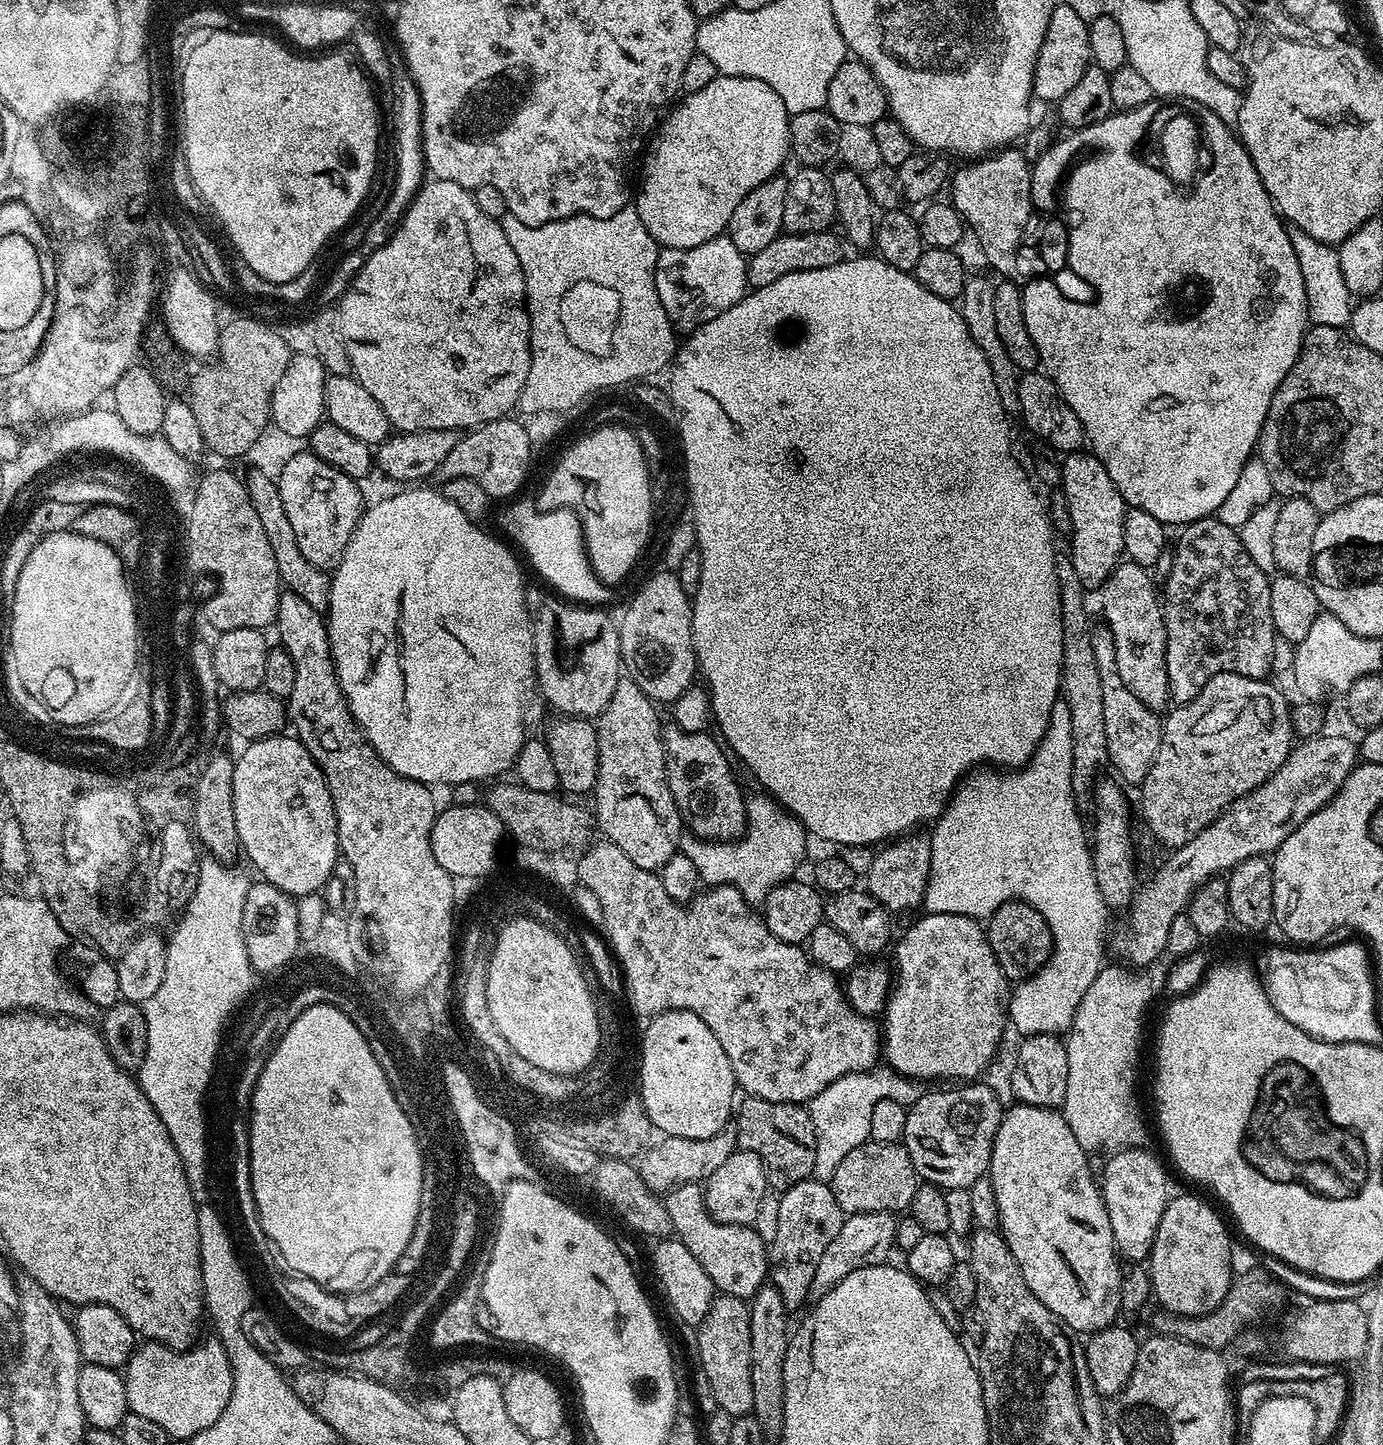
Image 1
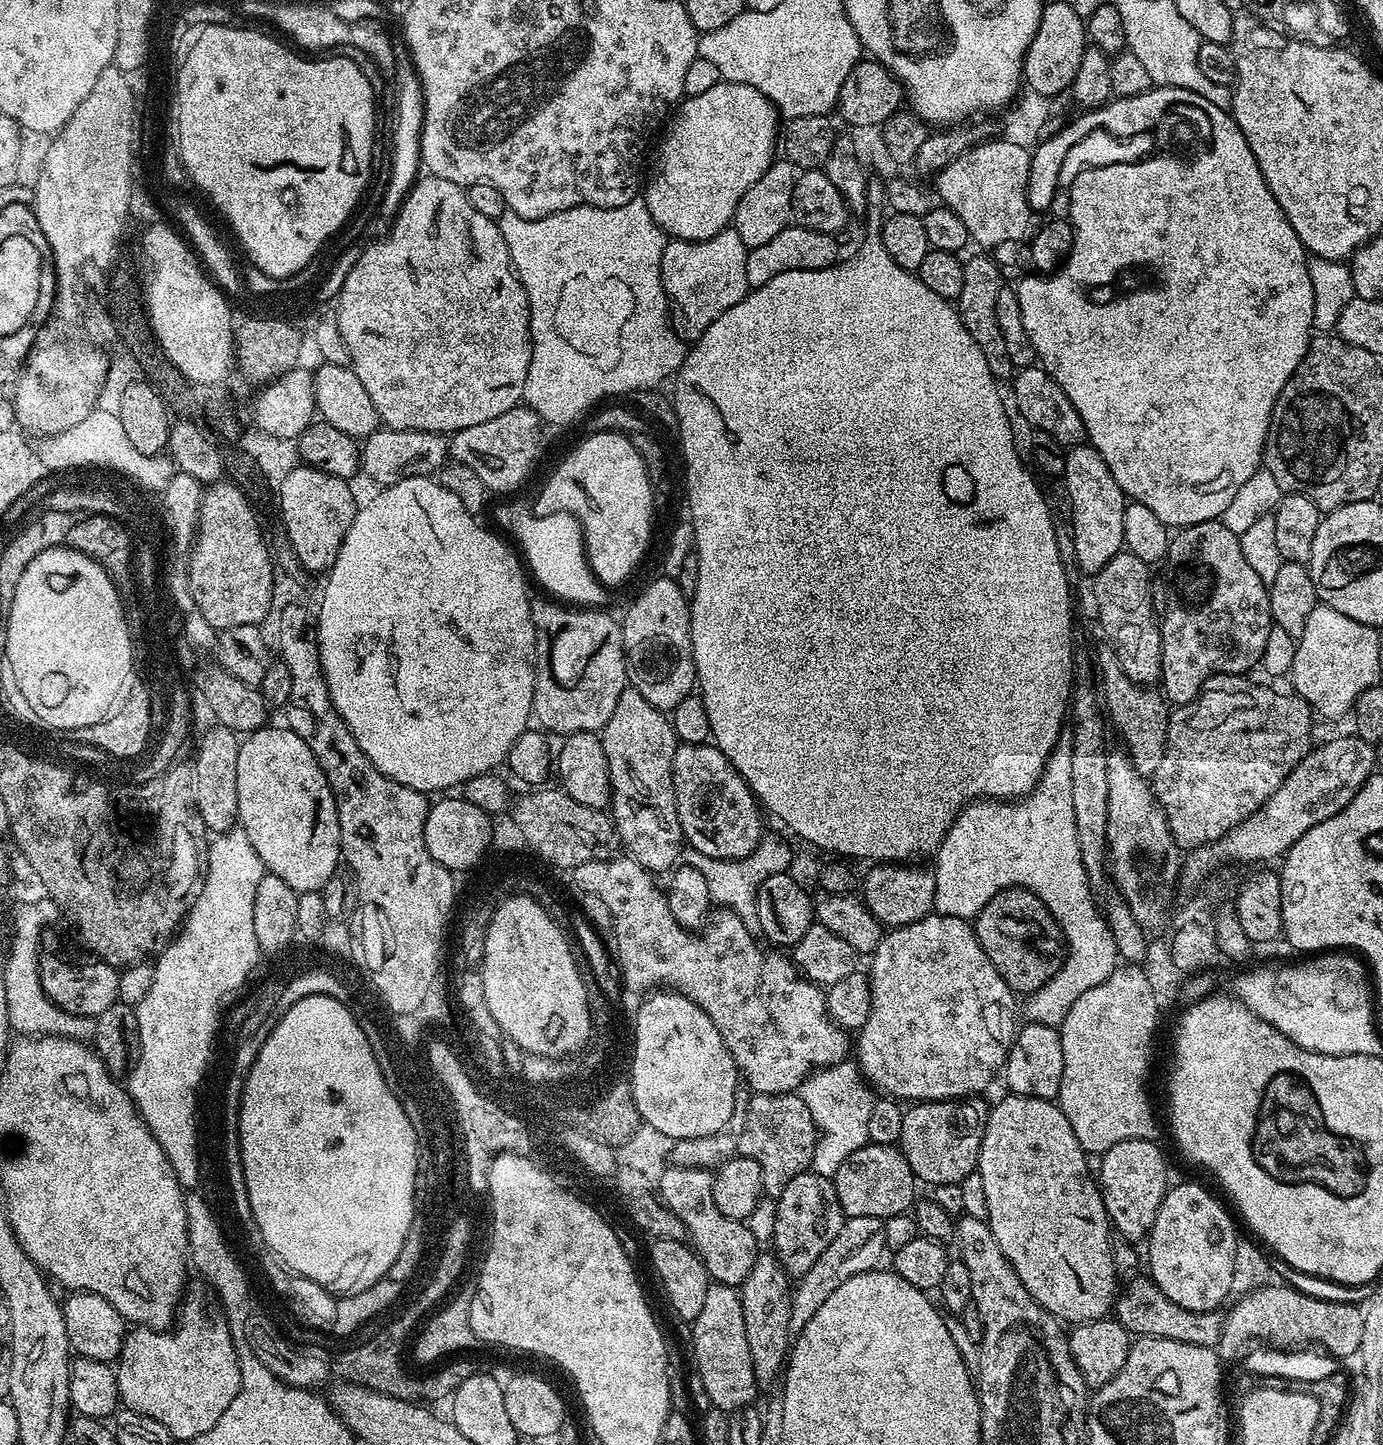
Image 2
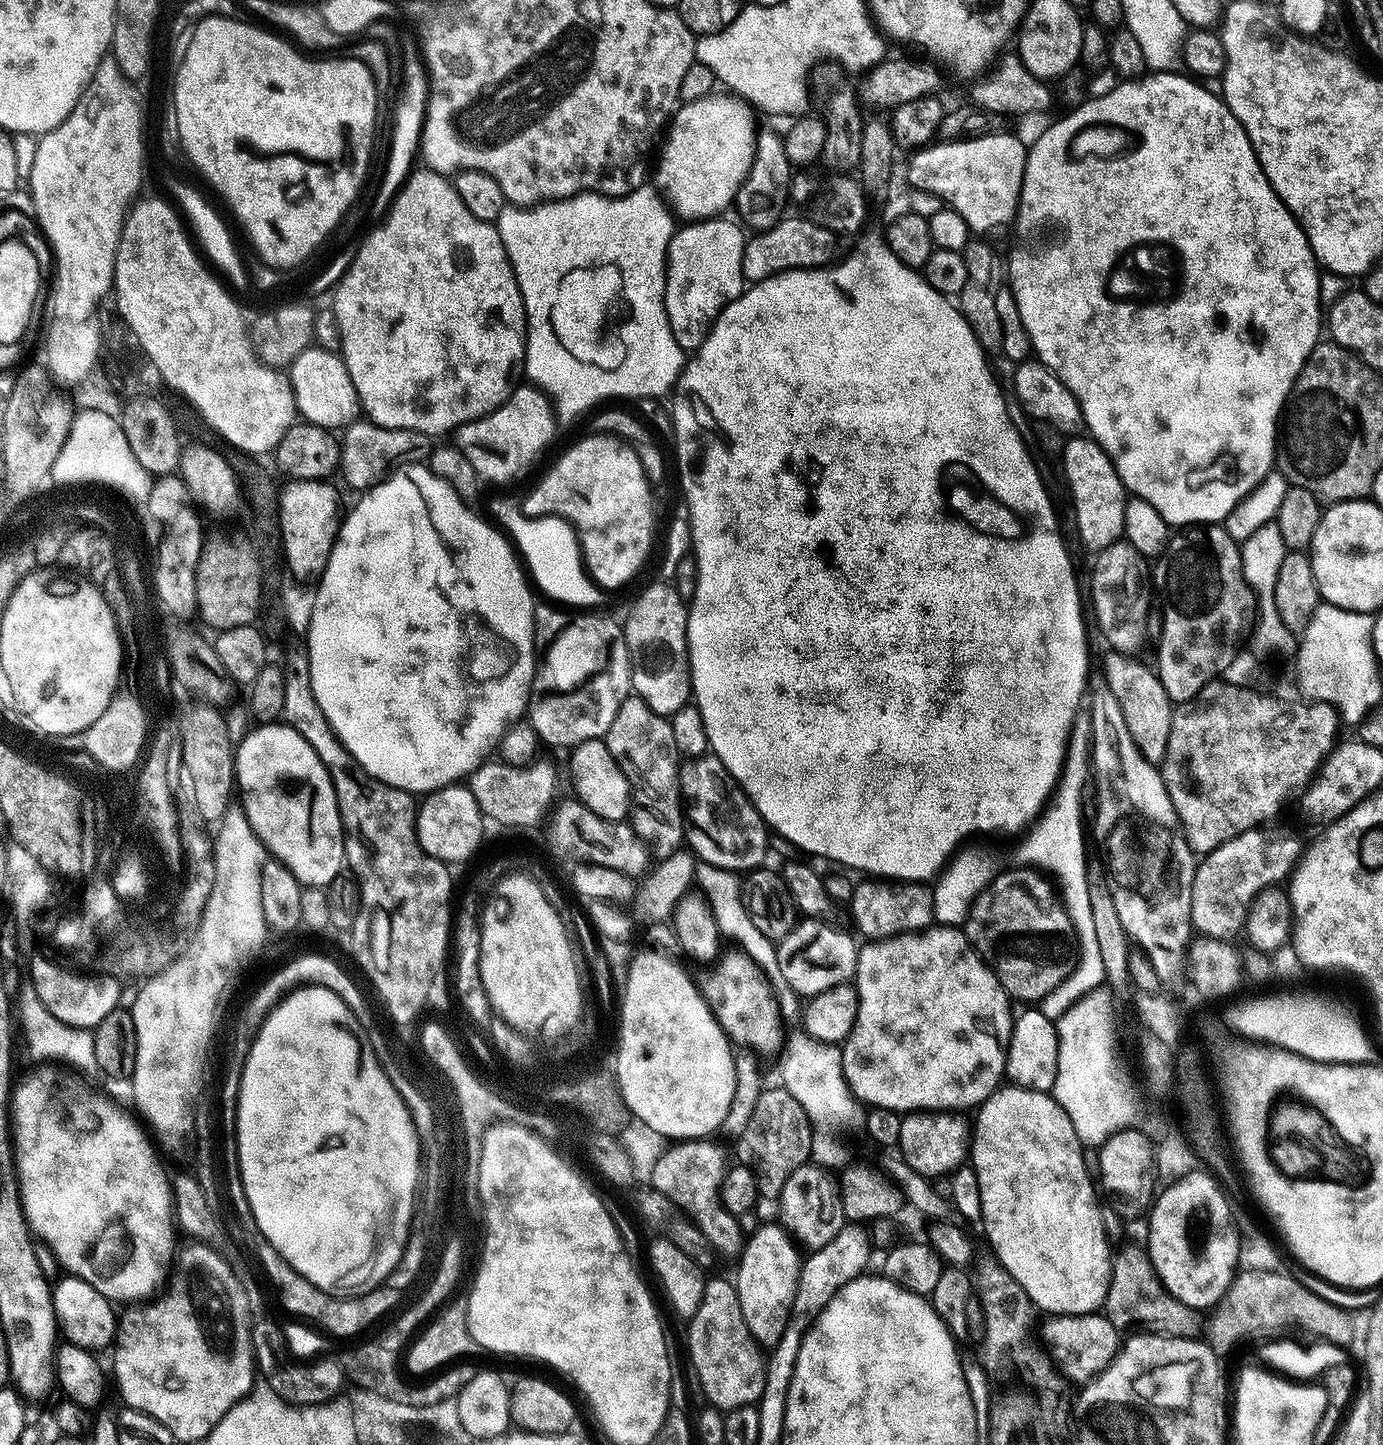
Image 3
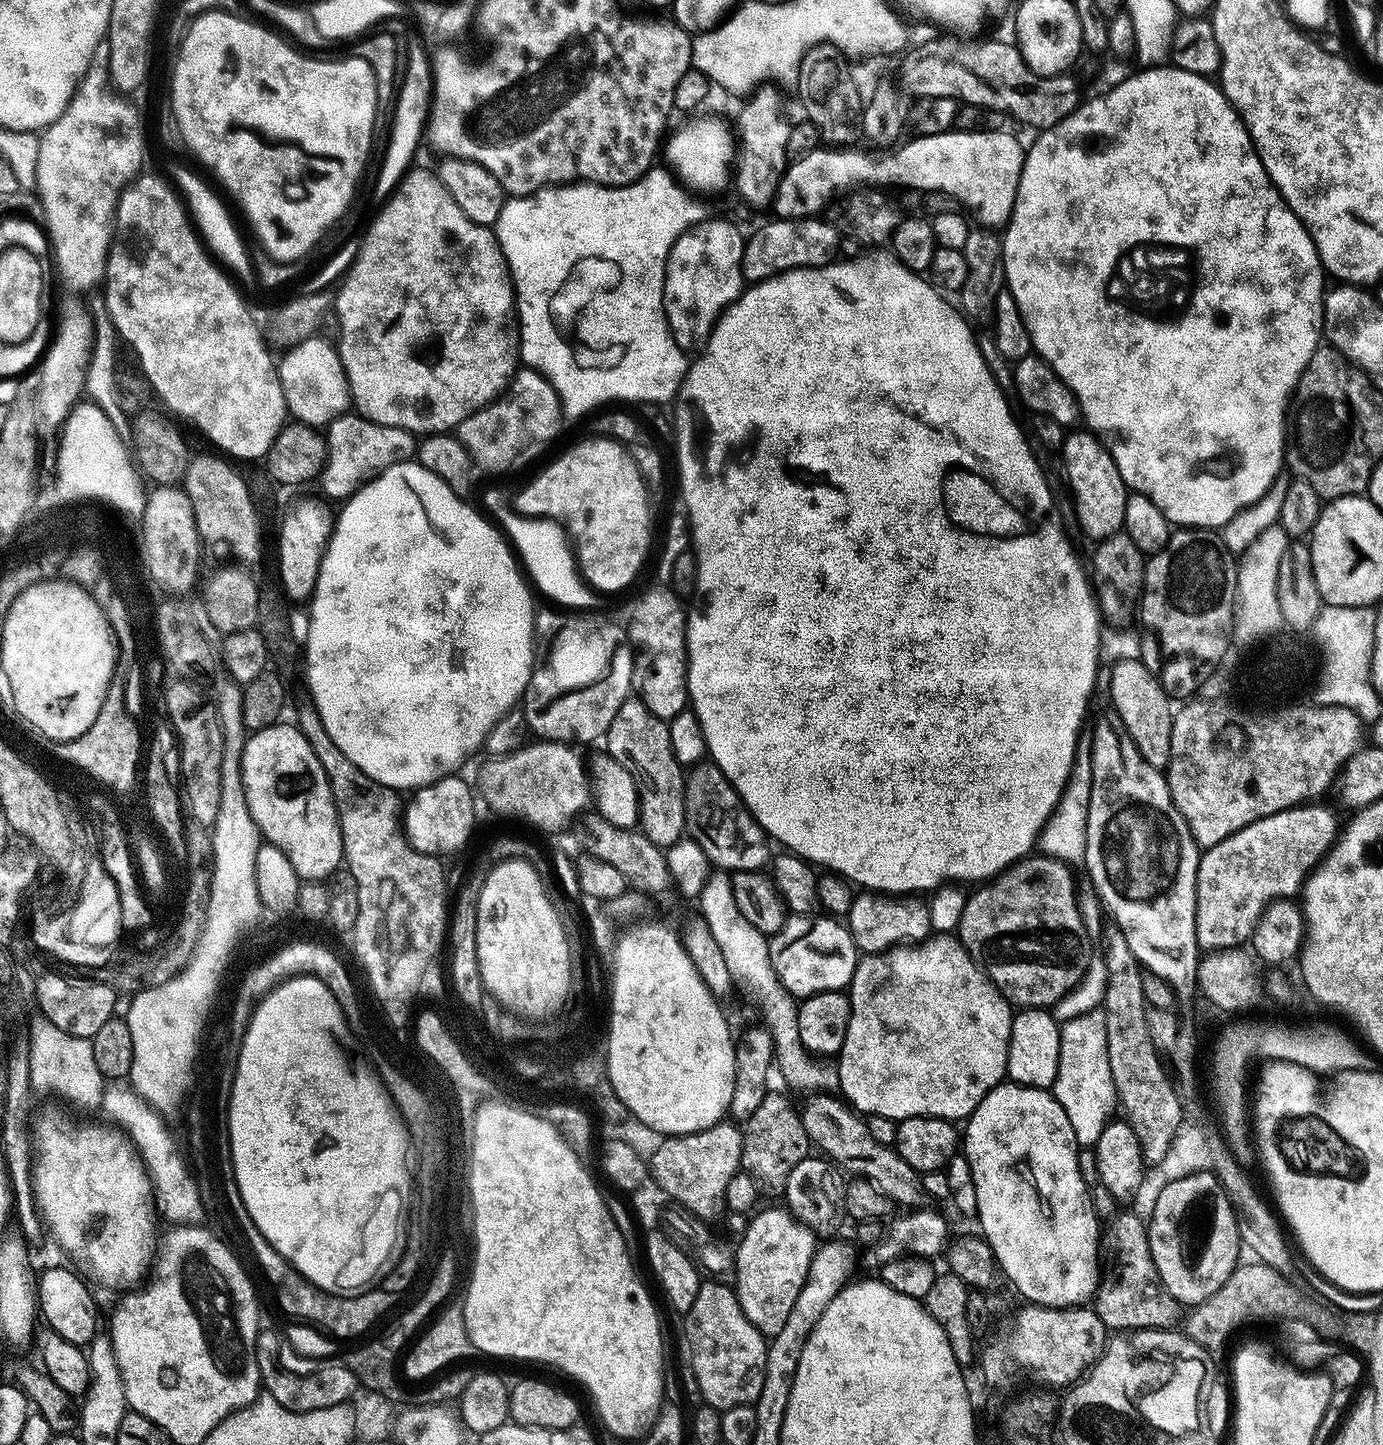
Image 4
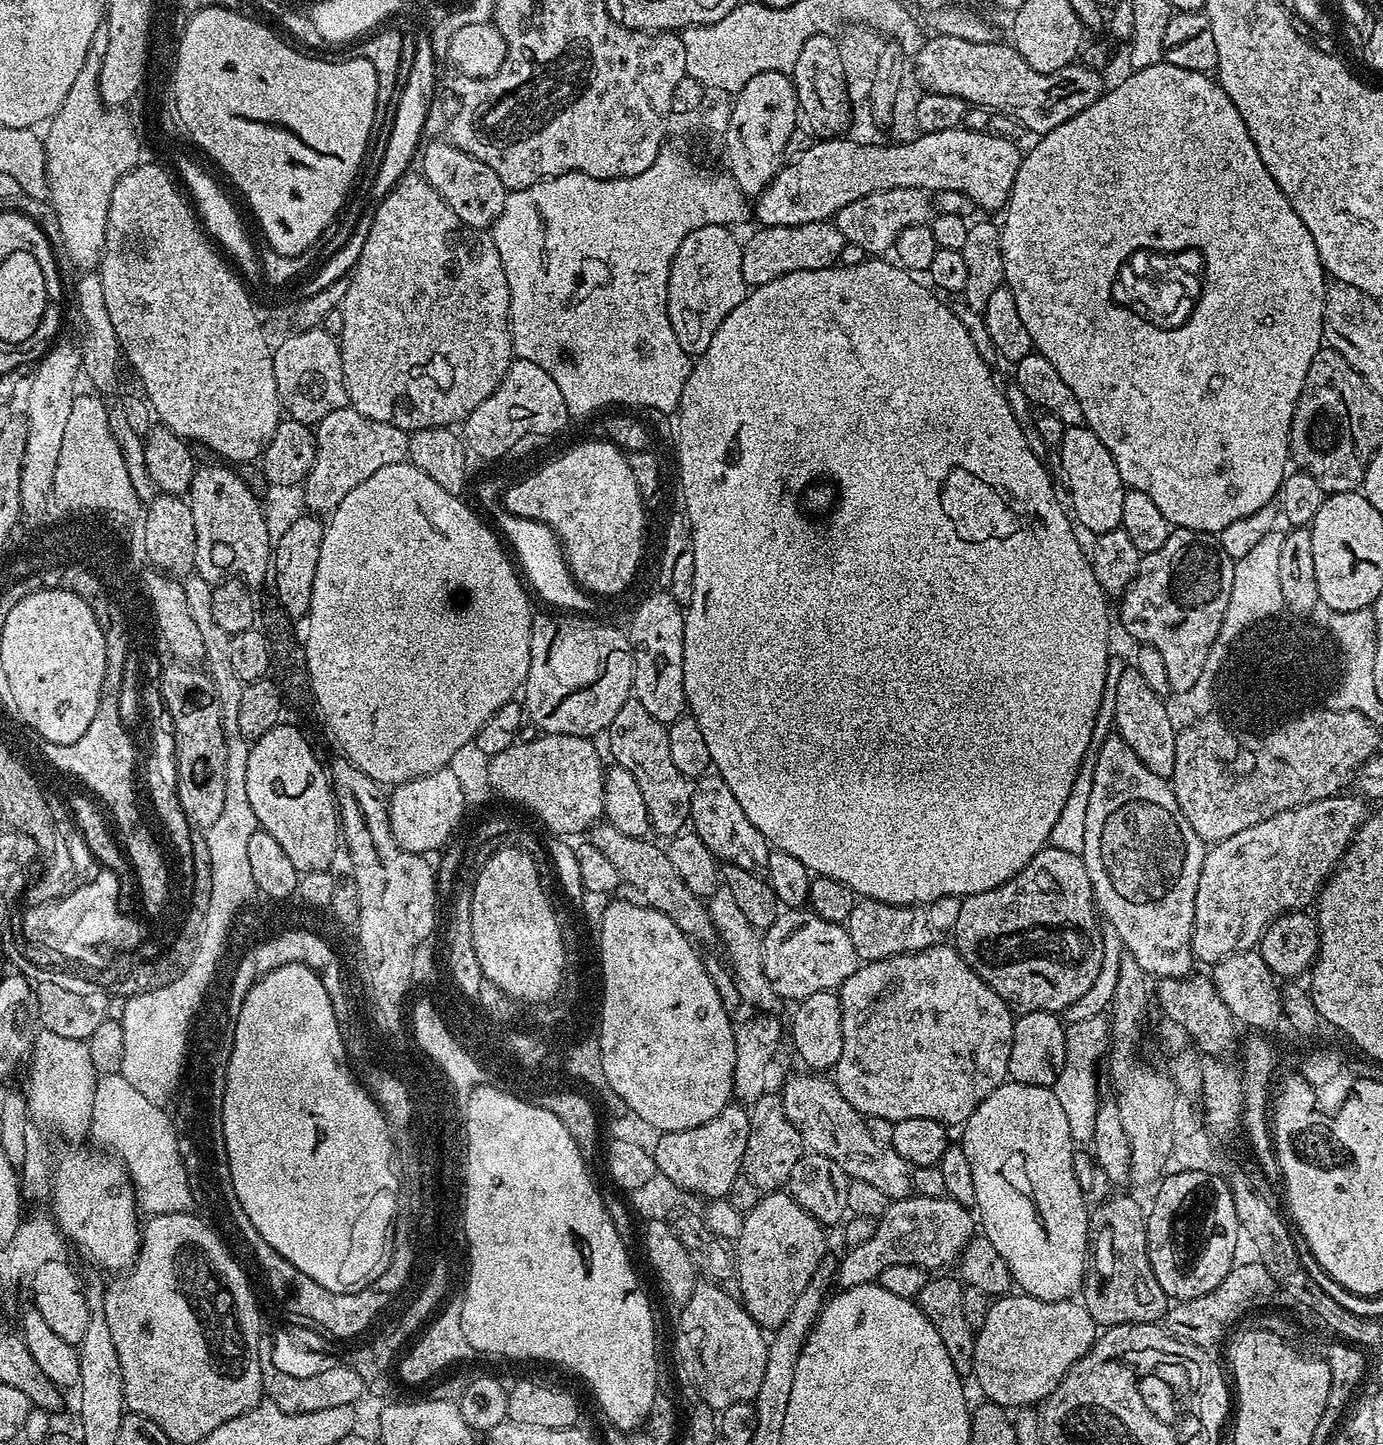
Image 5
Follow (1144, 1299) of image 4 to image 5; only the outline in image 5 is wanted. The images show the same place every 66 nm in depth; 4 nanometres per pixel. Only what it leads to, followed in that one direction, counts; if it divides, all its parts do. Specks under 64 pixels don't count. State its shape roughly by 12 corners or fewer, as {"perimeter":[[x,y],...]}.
{"perimeter":[[1112,1196],[1090,1216],[1082,1289],[1097,1325],[1156,1324],[1170,1298],[1145,1209]]}

